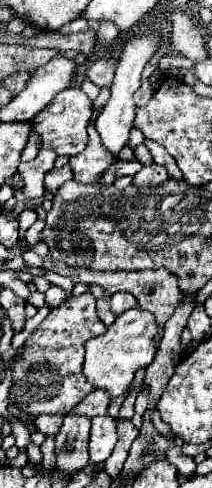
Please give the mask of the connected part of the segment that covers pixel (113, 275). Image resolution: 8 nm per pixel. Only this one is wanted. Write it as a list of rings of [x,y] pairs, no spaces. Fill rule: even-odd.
[[[166,268],[158,270],[132,270],[132,272],[100,272],[98,284],[108,292],[132,292],[138,300],[138,308],[144,308],[156,316],[158,328],[172,316],[178,300],[178,276]]]

